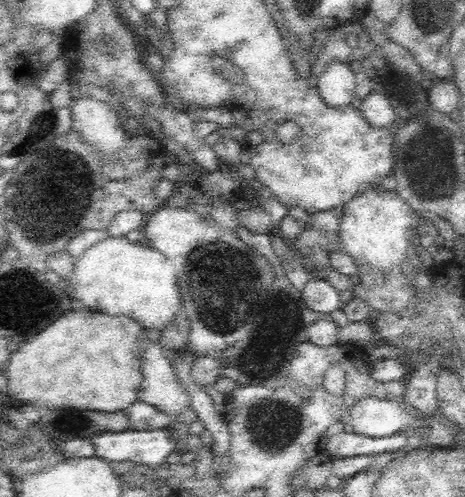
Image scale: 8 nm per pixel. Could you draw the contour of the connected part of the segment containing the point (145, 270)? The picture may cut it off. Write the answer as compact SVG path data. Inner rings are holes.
M125 236L106 238L85 251L74 264L74 269L61 284L70 288L70 296L90 310L111 316L136 320L145 330L159 329L172 324L182 313L180 289L176 276L164 254L154 248L128 242Z

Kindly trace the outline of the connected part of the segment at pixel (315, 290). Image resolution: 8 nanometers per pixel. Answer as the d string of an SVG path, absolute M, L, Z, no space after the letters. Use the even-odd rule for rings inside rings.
M322 279L308 281L300 294L307 308L322 316L338 310L346 299L328 281Z

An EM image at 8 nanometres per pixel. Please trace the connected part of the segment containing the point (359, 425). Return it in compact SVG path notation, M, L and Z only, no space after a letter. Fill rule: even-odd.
M365 396L349 408L348 422L352 424L354 433L372 438L384 438L400 432L411 433L429 422L424 415L410 415L405 407L392 399Z

